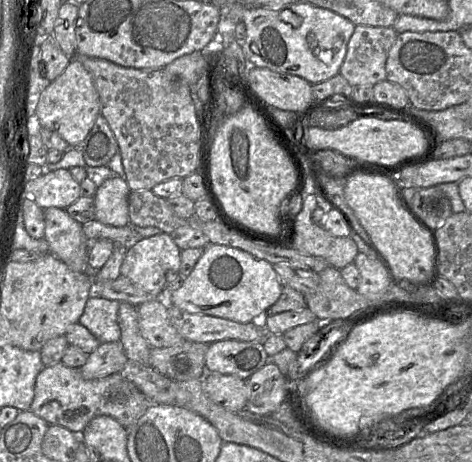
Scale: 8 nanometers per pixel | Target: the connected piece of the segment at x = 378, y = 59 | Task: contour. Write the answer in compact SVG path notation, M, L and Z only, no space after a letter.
M356 25L339 74L351 86L375 85L385 80L387 57L397 35L392 26Z

